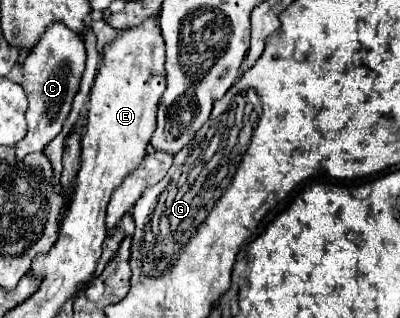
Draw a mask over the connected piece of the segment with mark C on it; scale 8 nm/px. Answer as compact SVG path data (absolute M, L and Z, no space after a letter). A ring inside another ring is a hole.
M52 24L50 30L42 34L42 40L28 52L22 62L22 88L28 98L28 132L16 144L16 156L22 160L26 154L42 152L62 130L64 120L72 110L72 100L80 90L80 78L84 74L86 48L82 36L70 32L64 24Z

